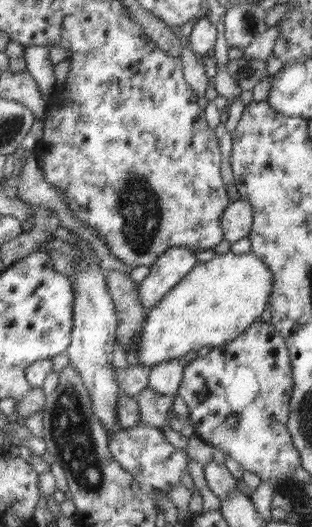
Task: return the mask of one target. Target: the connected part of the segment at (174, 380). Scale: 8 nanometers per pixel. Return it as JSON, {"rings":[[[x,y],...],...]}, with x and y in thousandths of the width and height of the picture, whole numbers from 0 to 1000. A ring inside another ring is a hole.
{"rings":[[[542,681],[478,700],[474,736],[522,751],[564,751],[590,713],[583,681]]]}

